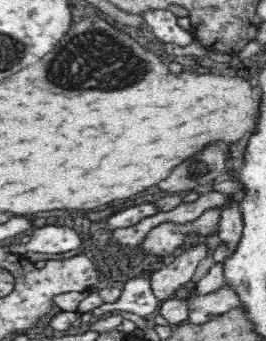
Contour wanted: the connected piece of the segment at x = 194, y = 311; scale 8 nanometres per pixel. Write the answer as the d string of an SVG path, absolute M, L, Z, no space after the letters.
M225 282L224 286L215 292L199 295L192 302L189 309L189 322L203 325L241 305L243 302L240 292L231 283Z

